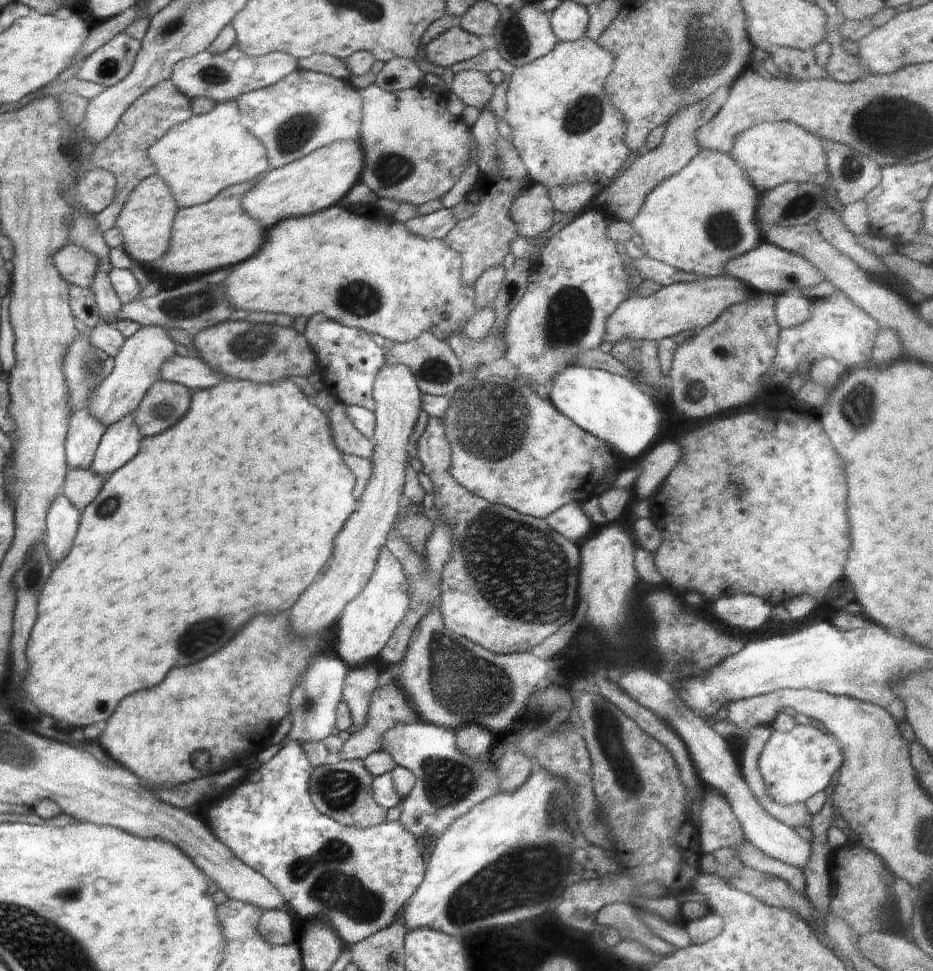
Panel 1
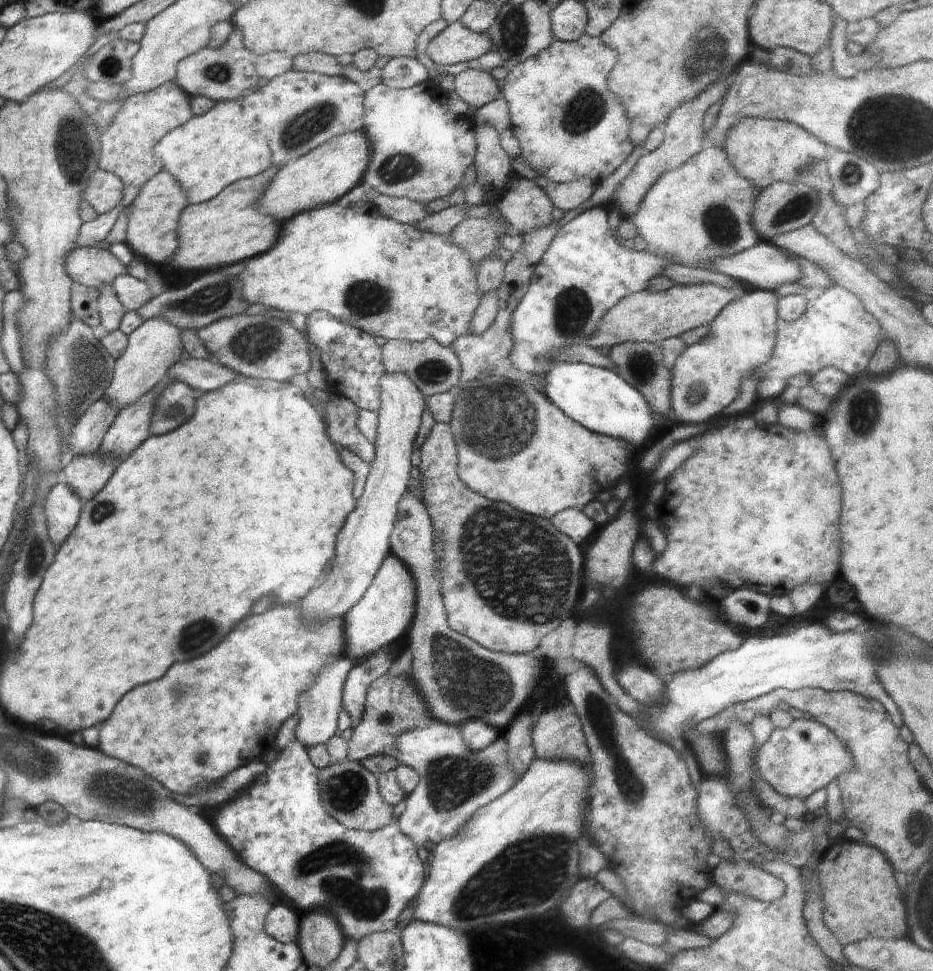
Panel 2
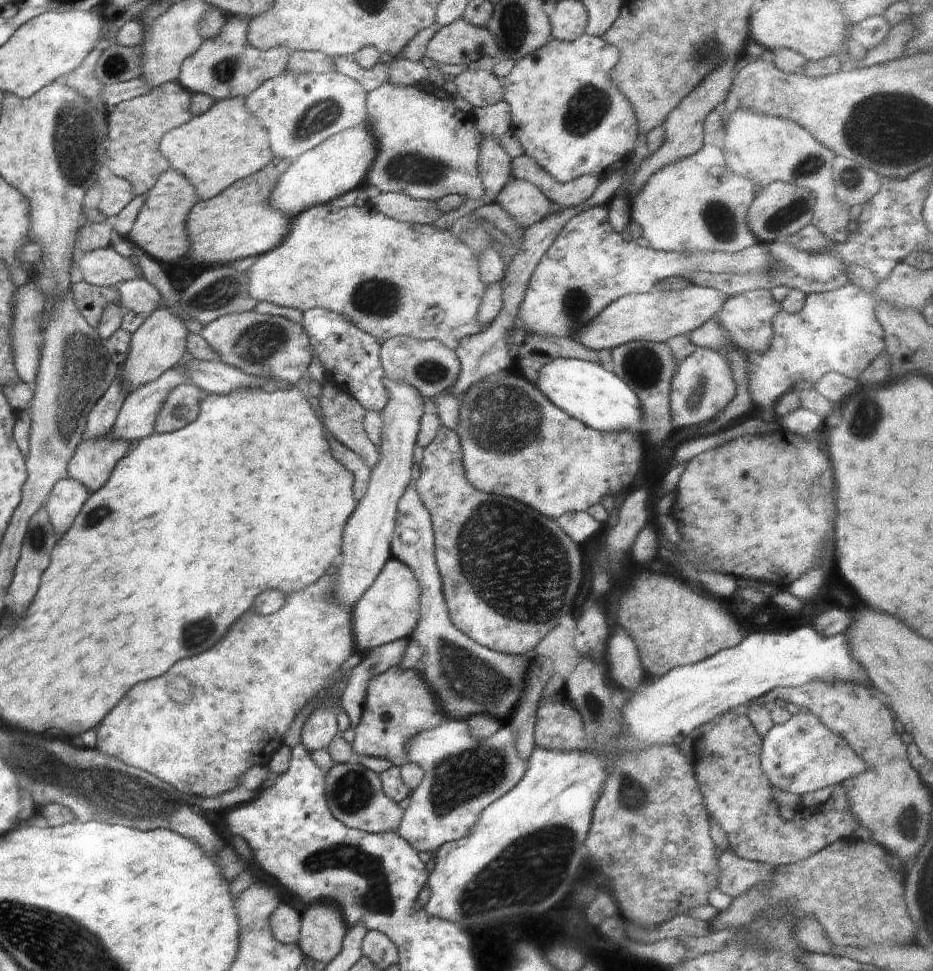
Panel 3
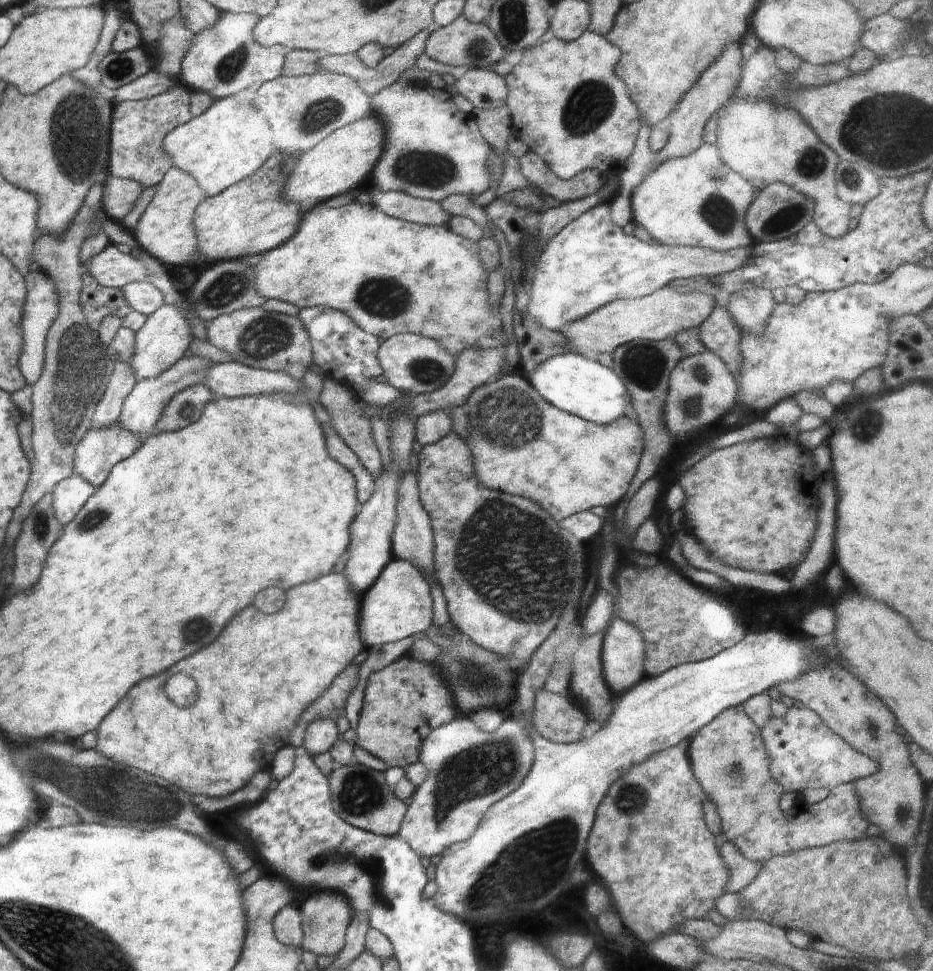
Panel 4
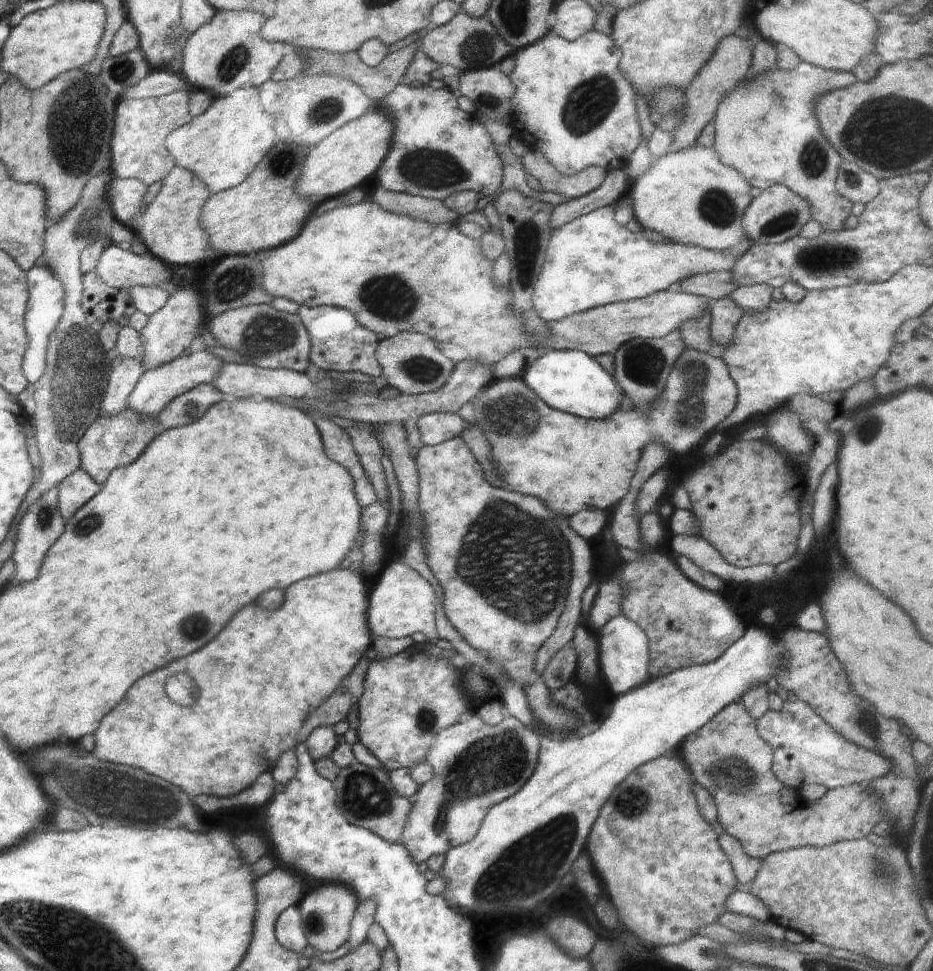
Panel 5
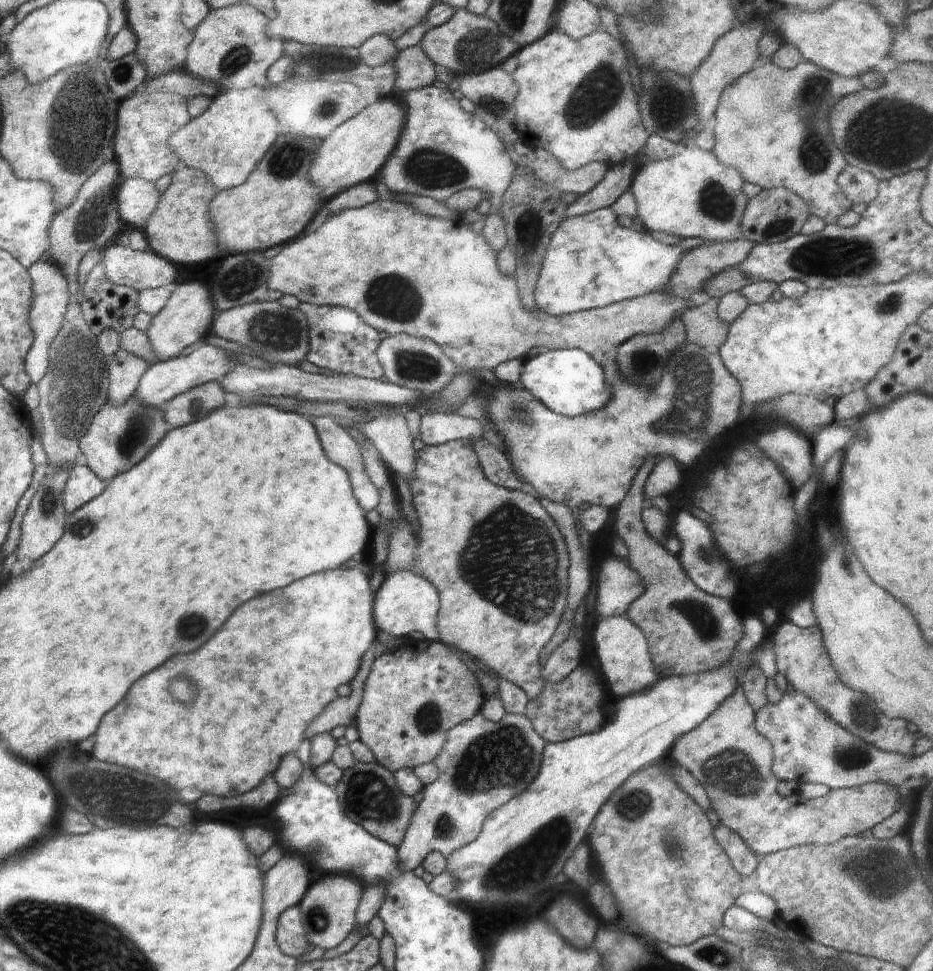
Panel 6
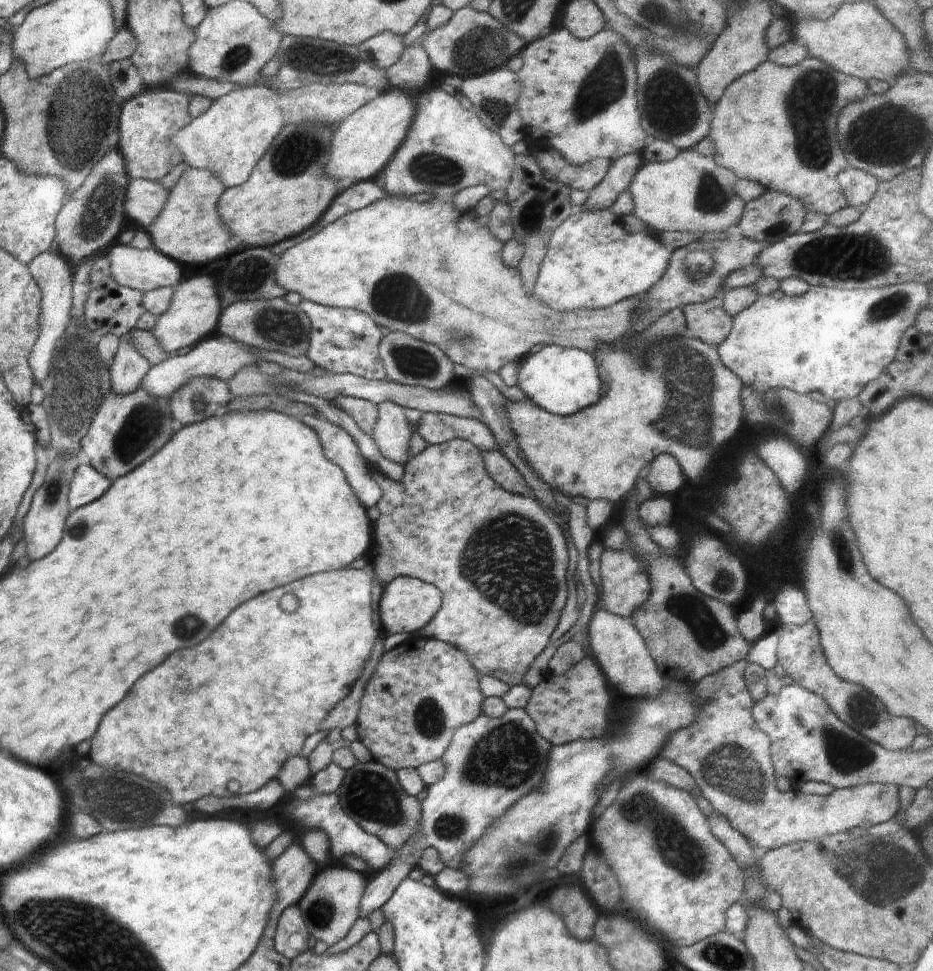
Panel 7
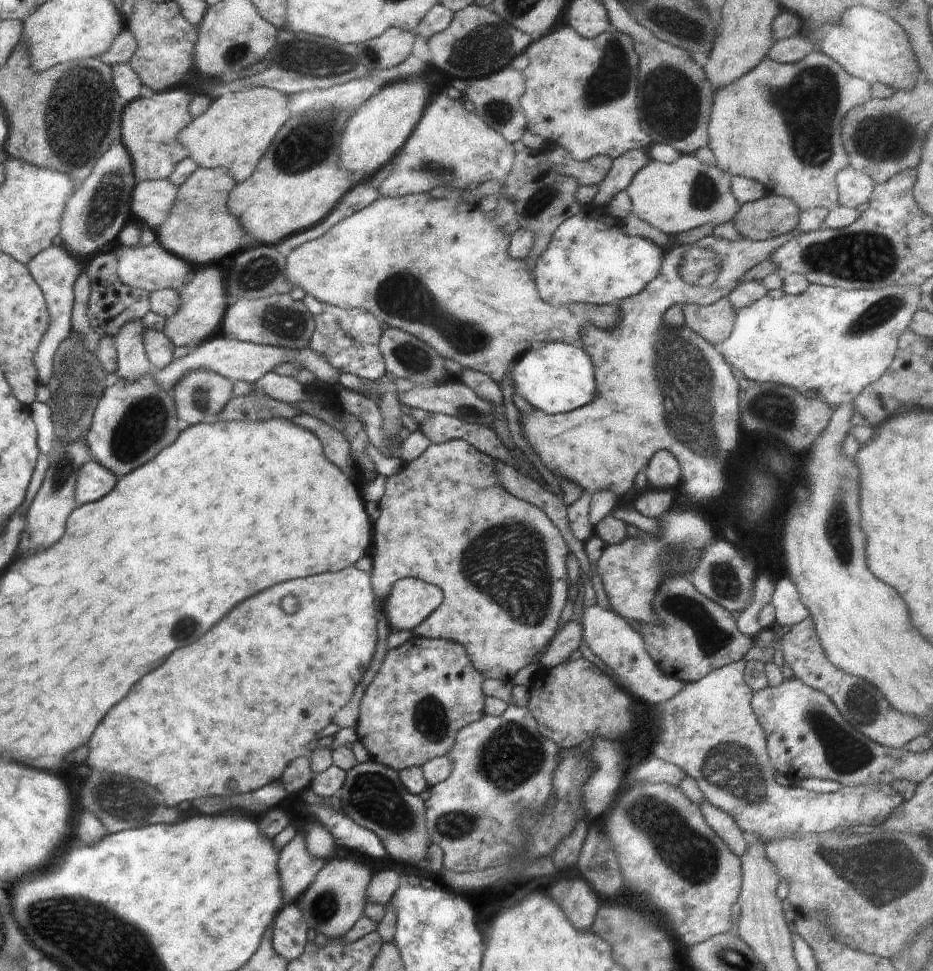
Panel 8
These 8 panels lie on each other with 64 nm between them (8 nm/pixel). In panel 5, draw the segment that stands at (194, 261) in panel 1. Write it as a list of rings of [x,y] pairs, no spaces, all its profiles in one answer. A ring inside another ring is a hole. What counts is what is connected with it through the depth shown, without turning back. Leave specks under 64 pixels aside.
[[[276,142],[274,164],[272,154],[252,170],[244,182],[212,194],[205,202],[201,223],[209,236],[209,247],[214,256],[230,254],[252,255],[269,251],[296,238],[306,220],[317,208],[309,198],[299,193],[299,176],[310,148],[294,143]]]

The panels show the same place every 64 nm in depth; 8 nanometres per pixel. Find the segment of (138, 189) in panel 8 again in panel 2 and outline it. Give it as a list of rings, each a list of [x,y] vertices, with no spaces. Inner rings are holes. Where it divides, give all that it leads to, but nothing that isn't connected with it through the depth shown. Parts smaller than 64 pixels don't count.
[[[99,169],[91,177],[84,192],[84,200],[100,215],[111,212],[123,200],[124,185],[115,173]]]

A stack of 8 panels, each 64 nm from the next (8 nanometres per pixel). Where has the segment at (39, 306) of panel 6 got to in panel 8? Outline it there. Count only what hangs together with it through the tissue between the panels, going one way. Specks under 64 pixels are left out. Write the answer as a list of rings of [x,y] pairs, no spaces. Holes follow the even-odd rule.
[[[59,243],[40,251],[27,264],[27,267],[30,268],[31,275],[39,283],[51,314],[51,327],[48,327],[47,334],[44,334],[42,343],[39,344],[38,351],[35,354],[35,365],[39,371],[40,384],[46,385],[53,375],[53,360],[56,356],[56,349],[73,332],[70,319],[74,304],[74,282],[78,280],[78,276],[82,271],[75,256]]]

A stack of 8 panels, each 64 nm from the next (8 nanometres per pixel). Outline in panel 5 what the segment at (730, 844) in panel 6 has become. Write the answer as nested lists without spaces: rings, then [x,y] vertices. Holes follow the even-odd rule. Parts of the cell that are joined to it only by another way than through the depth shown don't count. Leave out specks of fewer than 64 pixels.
[[[726,831],[719,836],[717,841],[730,859],[736,880],[743,885],[752,882],[760,868],[761,859],[748,856],[744,852],[741,842]]]

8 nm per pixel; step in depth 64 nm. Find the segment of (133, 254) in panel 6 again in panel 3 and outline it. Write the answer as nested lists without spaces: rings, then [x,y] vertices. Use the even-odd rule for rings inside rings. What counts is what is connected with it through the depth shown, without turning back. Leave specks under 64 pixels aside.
[[[107,247],[86,252],[76,258],[78,278],[95,287],[114,287],[118,282],[139,278],[140,270],[132,266],[129,258],[120,256],[114,248]]]

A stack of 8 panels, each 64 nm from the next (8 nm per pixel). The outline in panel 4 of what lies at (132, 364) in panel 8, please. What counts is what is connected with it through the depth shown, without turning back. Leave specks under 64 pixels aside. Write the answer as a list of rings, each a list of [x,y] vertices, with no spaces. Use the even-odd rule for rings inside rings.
[[[127,362],[113,363],[113,371],[104,396],[100,399],[93,414],[92,427],[107,427],[118,422],[126,395],[137,383],[134,371]]]

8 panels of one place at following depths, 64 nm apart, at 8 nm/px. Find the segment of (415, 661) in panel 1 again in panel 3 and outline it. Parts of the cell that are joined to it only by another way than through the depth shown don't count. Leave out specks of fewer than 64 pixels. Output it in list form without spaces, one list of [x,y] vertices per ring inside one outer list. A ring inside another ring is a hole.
[[[414,481],[397,505],[396,530],[391,555],[406,564],[420,586],[420,619],[410,637],[423,650],[417,669],[426,684],[438,694],[448,720],[466,720],[473,715],[509,721],[522,698],[531,661],[526,655],[506,656],[473,642],[454,628],[446,607],[441,577],[435,562],[435,540],[430,514],[415,490]]]

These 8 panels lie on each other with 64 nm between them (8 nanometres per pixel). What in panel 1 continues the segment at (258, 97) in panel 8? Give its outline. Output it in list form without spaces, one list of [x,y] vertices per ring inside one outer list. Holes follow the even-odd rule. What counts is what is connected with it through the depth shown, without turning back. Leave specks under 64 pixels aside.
[[[236,101],[217,103],[210,112],[203,115],[193,114],[184,121],[184,124],[173,126],[148,149],[148,154],[155,164],[156,175],[160,175],[170,187],[177,202],[177,208],[204,204],[224,188],[251,180],[260,182],[270,170],[278,170],[278,168],[270,168],[270,160],[266,158],[267,152],[263,144],[250,132],[243,121],[240,124],[242,116],[238,108]]]

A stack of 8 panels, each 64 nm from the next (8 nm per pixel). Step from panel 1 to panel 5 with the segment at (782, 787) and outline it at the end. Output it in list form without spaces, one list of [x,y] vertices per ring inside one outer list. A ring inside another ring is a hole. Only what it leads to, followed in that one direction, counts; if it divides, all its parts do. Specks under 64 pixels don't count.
[[[792,696],[783,701],[779,711],[769,708],[756,724],[762,740],[772,747],[771,771],[783,786],[797,790],[802,784],[811,783],[824,785],[827,789],[848,785],[866,786],[874,779],[890,774],[894,768],[891,758],[846,740],[808,703]]]

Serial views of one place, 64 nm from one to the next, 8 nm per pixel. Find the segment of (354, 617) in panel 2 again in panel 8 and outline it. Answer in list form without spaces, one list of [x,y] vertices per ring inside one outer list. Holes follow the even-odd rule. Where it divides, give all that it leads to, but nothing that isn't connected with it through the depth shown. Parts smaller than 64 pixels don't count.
[[[411,578],[397,580],[384,603],[391,632],[413,631],[443,600],[441,588],[432,583]]]

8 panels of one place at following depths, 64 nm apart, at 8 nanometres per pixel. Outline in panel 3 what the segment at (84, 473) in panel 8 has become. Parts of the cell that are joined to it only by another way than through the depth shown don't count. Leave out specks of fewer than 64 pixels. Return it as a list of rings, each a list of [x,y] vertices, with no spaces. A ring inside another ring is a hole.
[[[70,477],[60,479],[52,487],[45,502],[53,529],[61,536],[66,534],[88,498],[90,492],[85,484]]]

